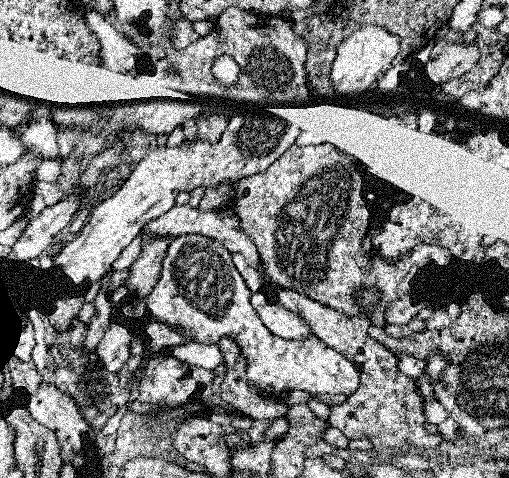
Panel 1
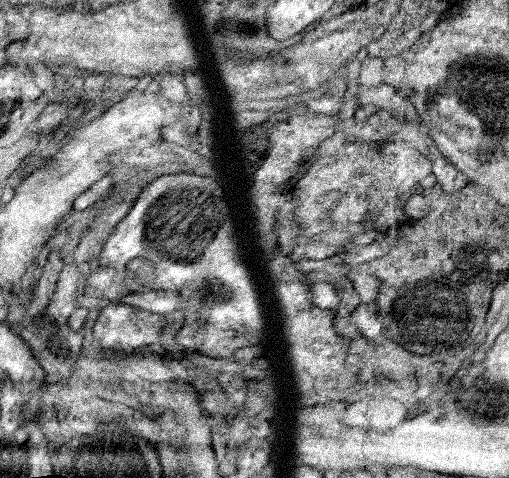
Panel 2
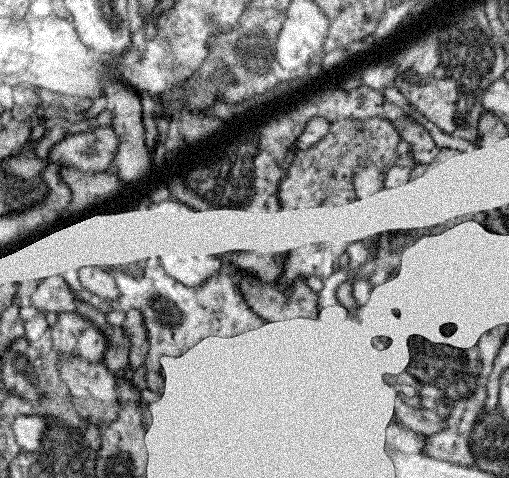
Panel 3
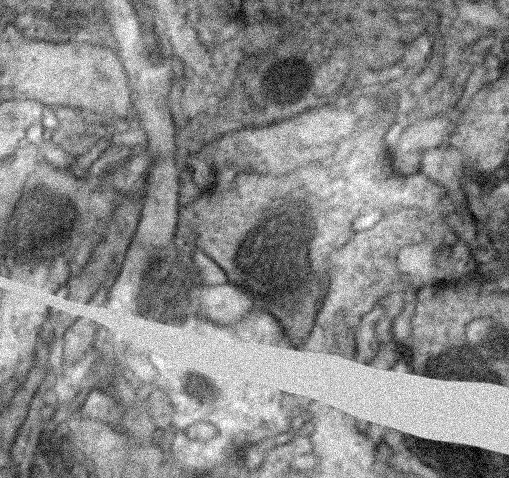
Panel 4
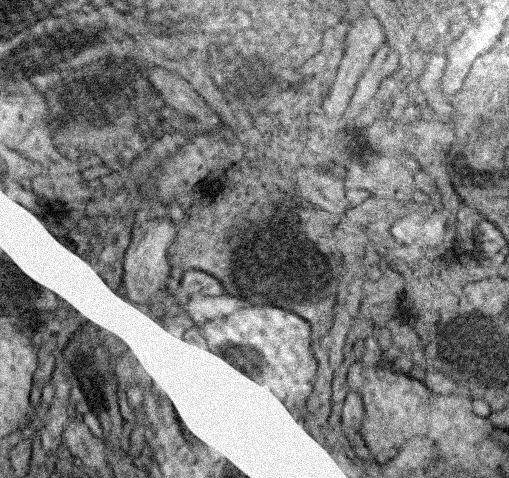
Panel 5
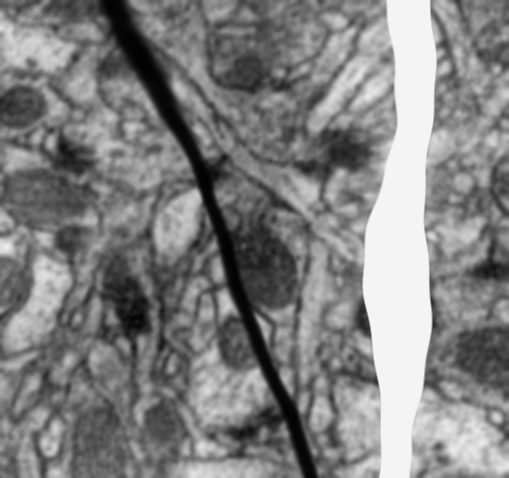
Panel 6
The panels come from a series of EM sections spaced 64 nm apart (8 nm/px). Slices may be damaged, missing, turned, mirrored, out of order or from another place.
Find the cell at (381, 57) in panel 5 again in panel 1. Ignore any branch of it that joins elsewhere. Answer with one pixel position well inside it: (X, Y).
(463, 18)

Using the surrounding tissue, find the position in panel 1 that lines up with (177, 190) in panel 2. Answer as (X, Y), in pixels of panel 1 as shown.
(191, 251)

